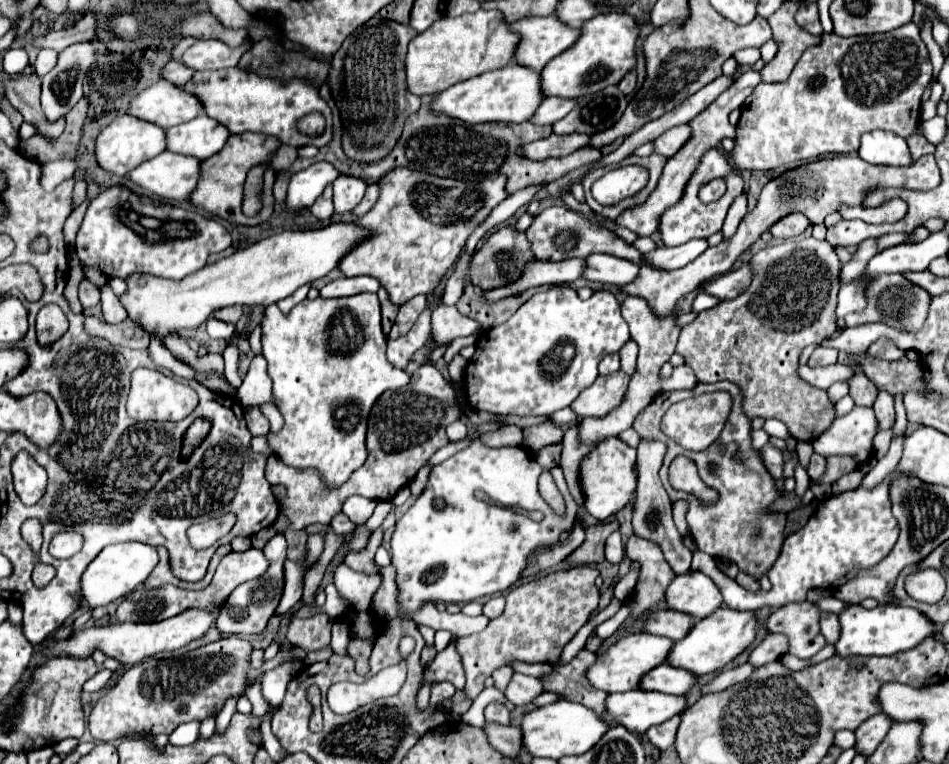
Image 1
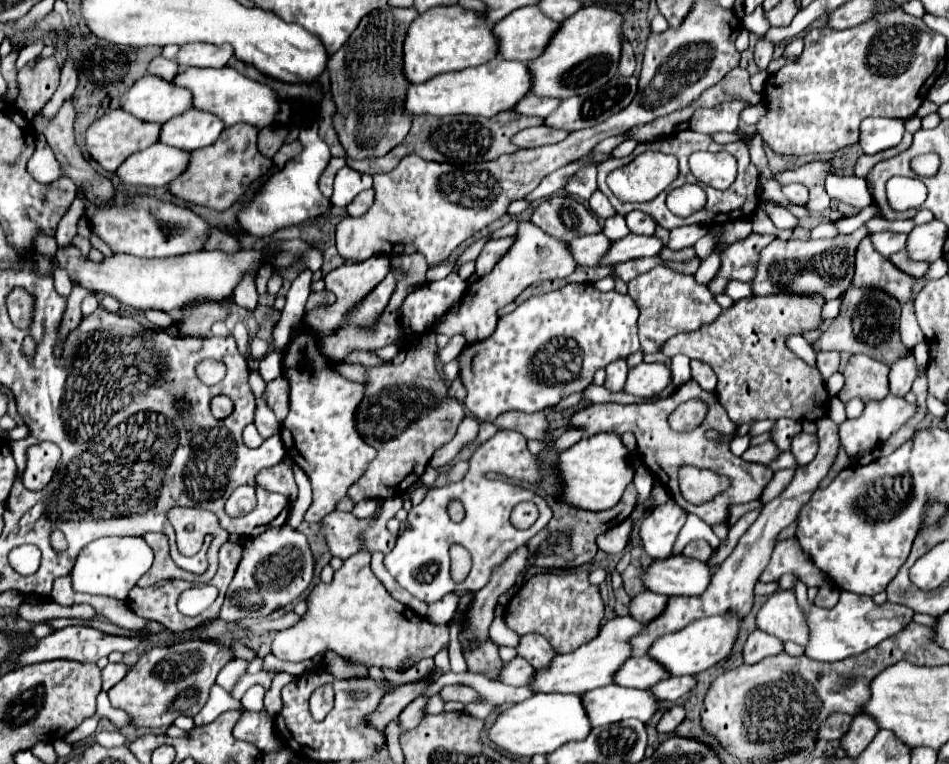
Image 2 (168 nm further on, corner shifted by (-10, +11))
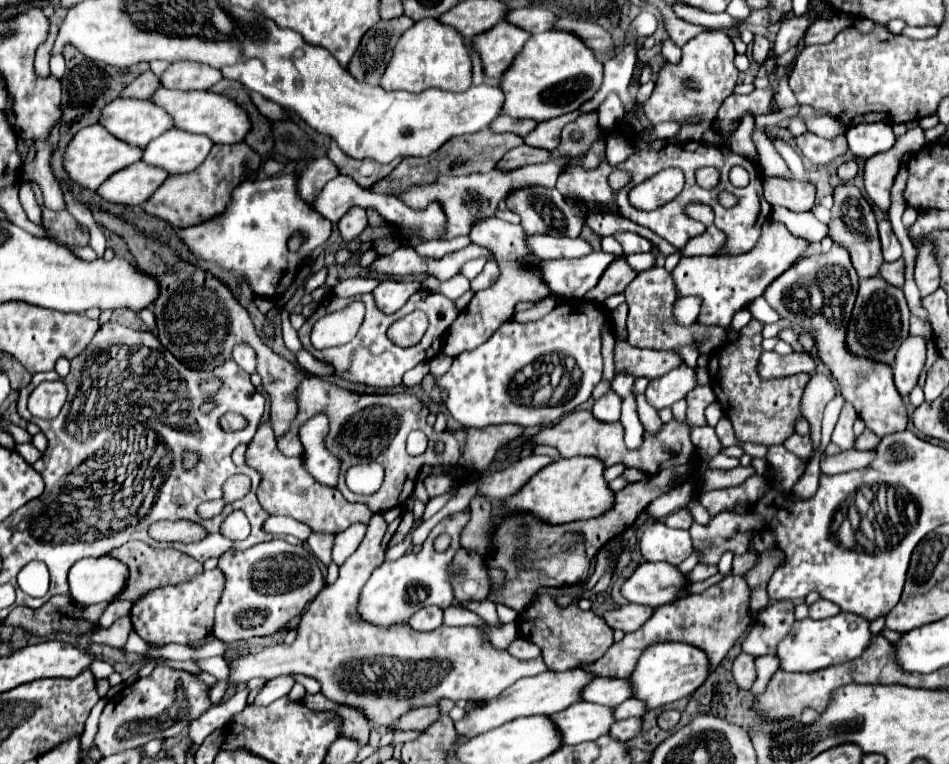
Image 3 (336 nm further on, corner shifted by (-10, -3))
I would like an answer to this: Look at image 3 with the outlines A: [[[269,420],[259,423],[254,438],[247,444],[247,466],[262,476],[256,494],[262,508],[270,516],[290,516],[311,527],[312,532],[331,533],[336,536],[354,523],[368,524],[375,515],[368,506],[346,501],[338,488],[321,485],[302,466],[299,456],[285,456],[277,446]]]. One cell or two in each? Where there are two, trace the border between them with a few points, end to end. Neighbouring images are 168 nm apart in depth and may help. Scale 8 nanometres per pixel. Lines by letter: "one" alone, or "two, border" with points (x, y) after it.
A: one

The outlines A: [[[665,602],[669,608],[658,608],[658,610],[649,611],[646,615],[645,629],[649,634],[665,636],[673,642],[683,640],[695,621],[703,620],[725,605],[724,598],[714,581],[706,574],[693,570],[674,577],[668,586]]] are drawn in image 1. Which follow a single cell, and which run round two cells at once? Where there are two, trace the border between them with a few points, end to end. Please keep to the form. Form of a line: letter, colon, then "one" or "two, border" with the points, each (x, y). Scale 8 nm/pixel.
A: two, border (669, 607), (687, 613), (694, 621)

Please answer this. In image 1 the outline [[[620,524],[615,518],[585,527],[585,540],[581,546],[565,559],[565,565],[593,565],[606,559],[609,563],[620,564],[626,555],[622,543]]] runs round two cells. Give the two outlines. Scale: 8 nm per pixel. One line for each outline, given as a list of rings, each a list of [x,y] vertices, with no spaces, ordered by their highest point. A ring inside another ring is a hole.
[[[615,518],[599,522],[593,526],[585,527],[585,540],[581,546],[565,559],[565,565],[575,567],[578,565],[593,565],[605,560],[604,547],[608,537],[620,530],[620,524]]]
[[[620,531],[612,533],[606,540],[604,557],[609,563],[620,564],[626,555]]]

